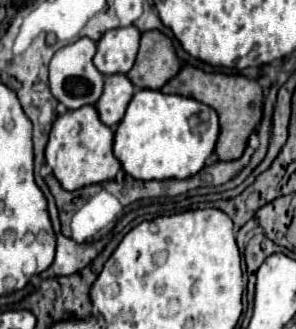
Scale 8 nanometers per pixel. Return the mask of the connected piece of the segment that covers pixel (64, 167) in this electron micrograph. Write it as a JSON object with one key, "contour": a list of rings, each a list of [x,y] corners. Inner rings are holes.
{"contour":[[[93,105],[67,111],[53,121],[45,147],[45,163],[51,167],[65,191],[77,191],[85,185],[111,181],[121,169],[121,163],[113,155],[113,131],[101,123]]]}

